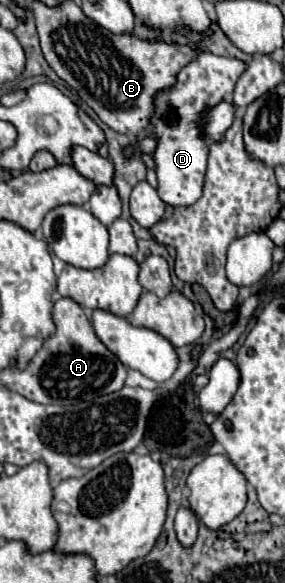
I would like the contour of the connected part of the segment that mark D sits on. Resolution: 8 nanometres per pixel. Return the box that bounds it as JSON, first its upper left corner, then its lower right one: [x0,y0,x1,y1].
[150,52,248,206]

